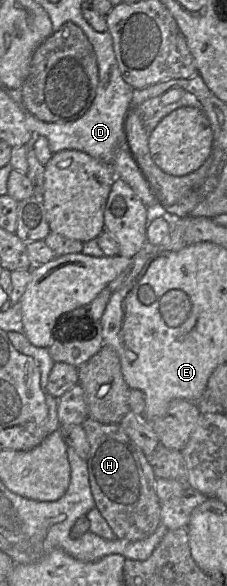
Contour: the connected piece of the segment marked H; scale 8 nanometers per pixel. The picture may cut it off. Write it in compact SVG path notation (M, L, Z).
M87 417L81 424L90 444L87 461L89 483L95 507L118 539L143 540L161 524L156 476L149 458L122 430L119 424L102 424Z

